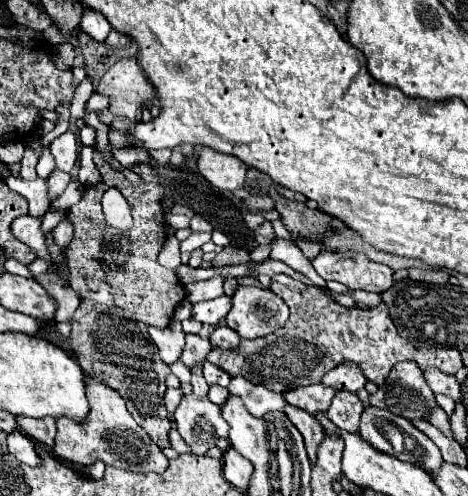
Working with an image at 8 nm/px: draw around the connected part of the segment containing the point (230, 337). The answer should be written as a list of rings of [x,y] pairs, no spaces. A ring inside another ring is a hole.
[[[217,327],[211,335],[211,347],[219,347],[219,349],[235,349],[241,341],[241,337],[229,329],[229,327]]]

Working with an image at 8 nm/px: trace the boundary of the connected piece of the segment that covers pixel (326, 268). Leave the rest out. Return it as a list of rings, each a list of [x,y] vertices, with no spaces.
[[[321,251],[313,261],[315,271],[325,281],[339,281],[353,289],[383,293],[393,285],[393,271],[387,265],[369,261],[363,253]]]

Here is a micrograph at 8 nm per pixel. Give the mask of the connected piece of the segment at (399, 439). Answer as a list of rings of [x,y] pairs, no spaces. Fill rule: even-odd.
[[[367,407],[361,415],[361,427],[359,427],[359,433],[365,441],[369,441],[369,445],[373,445],[377,451],[381,453],[389,453],[393,457],[397,457],[399,461],[407,461],[407,463],[413,463],[413,465],[419,465],[423,467],[429,475],[437,473],[437,469],[441,467],[443,463],[443,457],[441,457],[441,451],[437,449],[437,445],[427,437],[423,435],[419,429],[415,429],[407,419],[395,415],[395,413],[389,413],[385,409],[377,409],[377,407]],[[415,449],[421,449],[419,455],[415,455]]]

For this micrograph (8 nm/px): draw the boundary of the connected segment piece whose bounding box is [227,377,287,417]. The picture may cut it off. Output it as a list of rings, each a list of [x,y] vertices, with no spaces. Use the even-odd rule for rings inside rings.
[[[233,377],[229,383],[229,393],[243,399],[243,405],[253,417],[263,417],[271,411],[281,411],[287,403],[283,401],[283,395],[269,391],[263,385],[253,385],[245,377]]]

